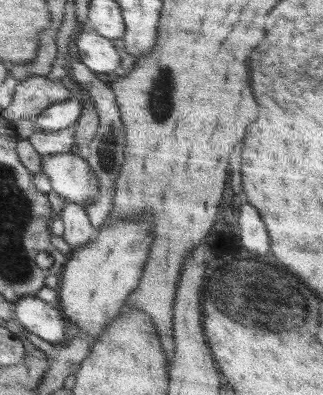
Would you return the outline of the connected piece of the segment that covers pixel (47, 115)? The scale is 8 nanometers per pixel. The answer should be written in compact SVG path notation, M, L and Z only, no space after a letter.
M67 99L47 107L33 121L36 130L44 132L58 131L75 125L81 114L83 101Z

